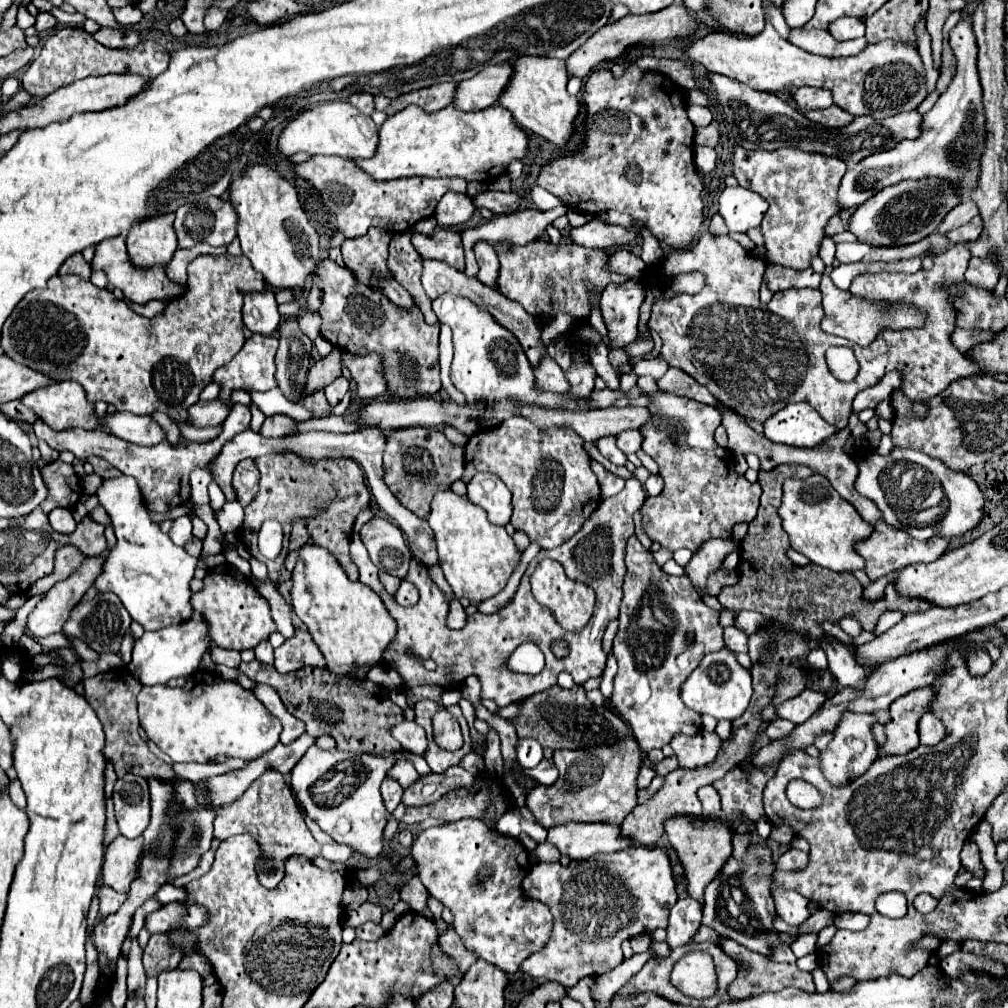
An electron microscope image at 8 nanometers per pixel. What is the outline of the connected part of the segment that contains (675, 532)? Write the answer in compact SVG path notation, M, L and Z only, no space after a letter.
M638 385L624 393L624 397L648 395L648 411L652 419L638 431L642 433L642 449L660 465L664 489L657 496L648 497L642 505L642 531L664 549L690 549L696 553L708 539L730 539L736 523L750 523L758 511L762 487L758 483L738 477L730 451L714 449L714 431L720 425L720 413L712 405L698 403L688 397L672 393L644 393Z

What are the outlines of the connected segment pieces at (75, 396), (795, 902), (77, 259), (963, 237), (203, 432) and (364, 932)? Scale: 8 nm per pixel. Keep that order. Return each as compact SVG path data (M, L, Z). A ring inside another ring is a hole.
M62 381L32 395L24 395L22 403L34 409L44 423L56 431L82 427L94 431L100 427L94 413L94 403L86 399L86 391L76 381Z
M772 885L772 897L776 903L776 913L778 917L788 923L788 925L802 925L812 913L808 909L808 899L804 899L800 893L794 891L776 891L776 887Z
M80 253L72 255L70 259L64 261L64 267L60 267L58 271L60 275L66 275L66 273L74 273L74 275L80 275L82 279L90 279L90 265L84 261L84 257Z
M978 215L970 223L944 233L944 237L950 239L952 243L962 243L962 241L976 241L980 237L980 233L982 233L982 219Z
M186 423L184 425L178 425L179 430L182 431L182 435L186 437L186 439L190 439L190 441L194 441L194 443L206 443L208 439L212 441L212 439L216 439L218 435L220 435L220 431L222 431L222 425L218 425L218 427L188 427Z
M364 923L356 927L356 937L362 941L378 941L380 937L384 937L384 929L376 923Z

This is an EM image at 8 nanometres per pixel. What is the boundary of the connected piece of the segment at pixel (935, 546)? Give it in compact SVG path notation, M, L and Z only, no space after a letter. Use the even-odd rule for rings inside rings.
M882 519L876 521L874 525L874 531L868 539L856 543L856 553L864 557L866 561L866 573L868 577L874 581L890 571L898 571L898 569L904 569L908 565L914 565L914 563L932 563L936 561L944 551L948 549L948 541L946 539L938 539L938 537L932 537L928 543L922 543L922 541L916 541L912 539L908 533L900 531L900 529L894 529L894 527L888 527Z

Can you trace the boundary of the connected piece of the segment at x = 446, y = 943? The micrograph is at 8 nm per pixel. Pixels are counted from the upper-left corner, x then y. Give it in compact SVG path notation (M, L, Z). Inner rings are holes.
M448 925L448 931L440 937L440 947L448 957L452 957L458 963L460 975L464 975L468 971L468 967L476 961L474 955L468 955L468 951L464 951L464 947L460 943L460 937L452 931L452 925Z

